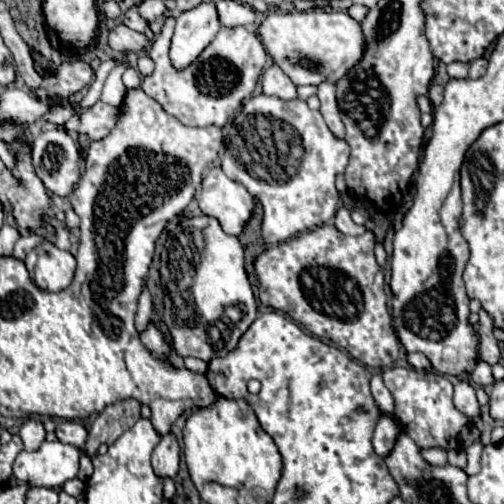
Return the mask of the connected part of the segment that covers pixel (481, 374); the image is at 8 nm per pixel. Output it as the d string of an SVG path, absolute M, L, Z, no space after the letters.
M478 361L476 363L476 369L472 371L472 383L474 385L480 385L480 387L490 387L494 383L494 377L492 377L492 367L486 363L486 361Z

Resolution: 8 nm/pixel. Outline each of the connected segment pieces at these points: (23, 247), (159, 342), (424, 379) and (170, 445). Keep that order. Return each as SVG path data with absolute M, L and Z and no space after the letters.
M26 233L26 235L22 235L18 241L16 241L16 245L14 245L14 257L16 259L24 259L26 257L26 253L28 251L32 251L36 245L40 245L44 239L40 237L40 235L36 235L36 233Z
M150 325L150 327L148 327L148 331L140 335L140 339L142 339L142 343L146 345L146 349L148 349L148 351L152 351L154 355L158 355L160 359L166 359L166 353L170 351L170 347L166 345L164 335L162 335L154 325Z
M388 367L382 371L384 385L390 389L396 405L396 419L402 425L404 433L420 447L420 449L460 449L460 431L466 425L476 425L480 417L466 417L460 413L452 403L452 383L432 371L416 371L416 369L404 369L404 367Z
M174 433L162 435L162 439L156 445L154 455L152 455L154 471L158 471L158 475L162 475L162 479L174 477L178 473L178 461L180 461L180 447L178 447L176 435Z

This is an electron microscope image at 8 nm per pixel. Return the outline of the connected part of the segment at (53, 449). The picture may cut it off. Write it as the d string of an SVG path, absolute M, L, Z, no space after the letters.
M44 441L36 451L20 451L14 461L14 477L32 487L62 487L68 479L76 479L82 449L68 443Z

